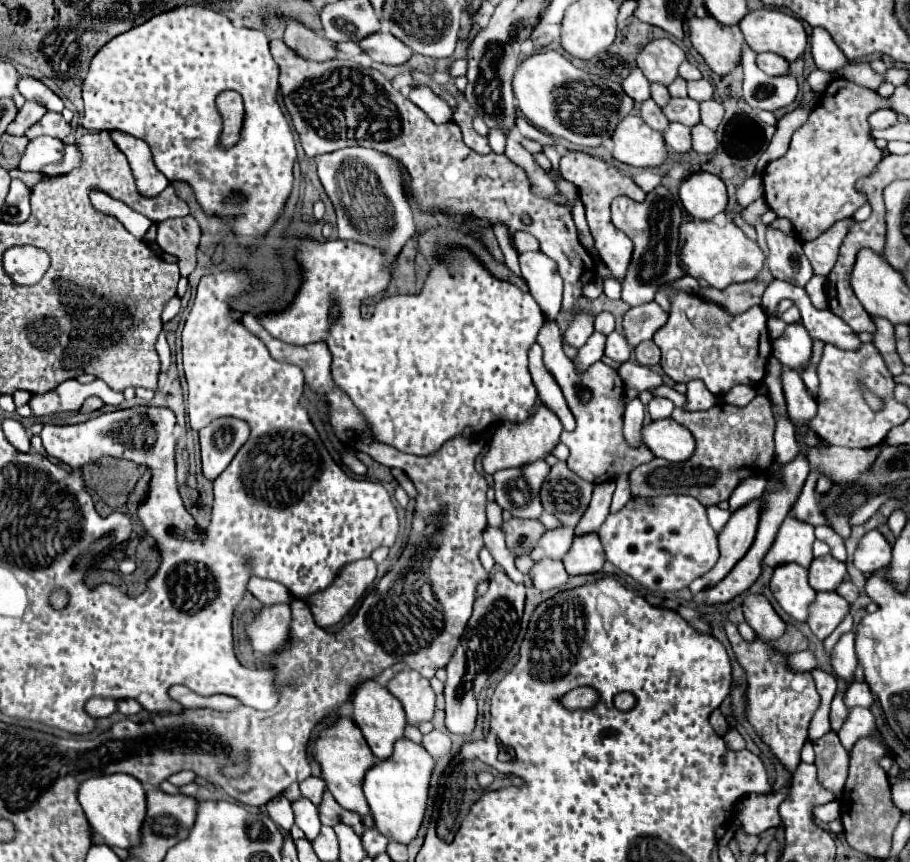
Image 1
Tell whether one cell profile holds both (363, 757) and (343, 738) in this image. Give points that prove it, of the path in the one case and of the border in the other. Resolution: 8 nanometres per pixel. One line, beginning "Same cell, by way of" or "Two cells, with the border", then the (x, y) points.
Same cell, by way of (352, 751)

